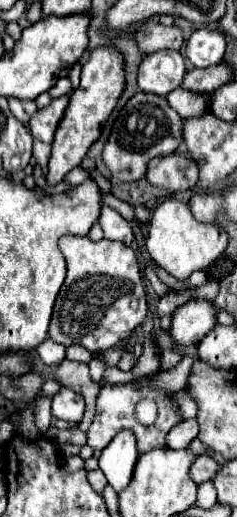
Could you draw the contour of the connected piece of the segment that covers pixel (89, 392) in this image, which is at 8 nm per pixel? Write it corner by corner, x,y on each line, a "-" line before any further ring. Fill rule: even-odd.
67,359
61,365
57,365
55,381
65,383
65,387
77,389
85,397
87,409
85,409
85,417
83,417
83,421
81,421
79,427
81,427
81,431
87,431
89,425
93,423
93,417
95,417
95,399
99,395
101,385
91,381
87,365
83,365
83,363
71,363

